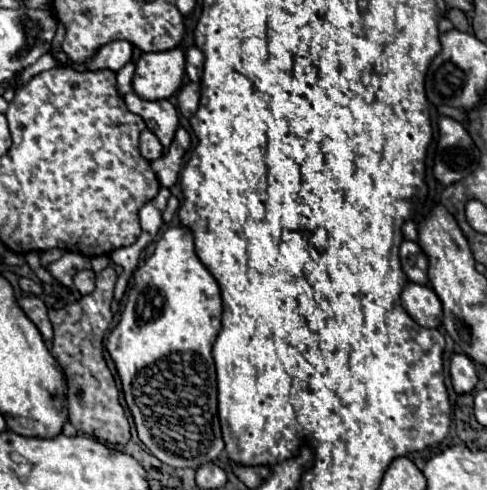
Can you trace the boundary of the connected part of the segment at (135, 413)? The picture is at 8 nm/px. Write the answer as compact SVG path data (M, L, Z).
M175 226L165 230L153 256L135 270L133 286L121 320L107 338L107 352L121 378L125 402L131 410L139 440L161 462L173 468L197 468L219 458L225 448L217 416L217 376L211 346L221 330L221 296L215 278L193 250L193 234Z

